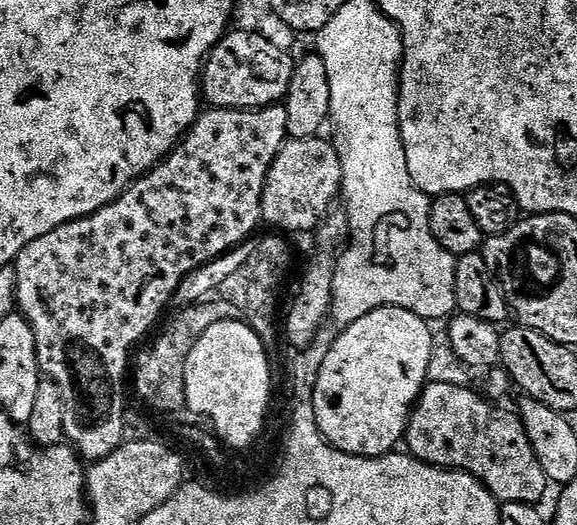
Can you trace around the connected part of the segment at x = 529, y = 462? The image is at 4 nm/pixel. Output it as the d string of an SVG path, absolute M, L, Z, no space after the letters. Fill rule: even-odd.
M427 382L406 420L405 450L421 463L468 473L484 484L499 504L541 504L548 480L521 418L479 395L458 383Z

